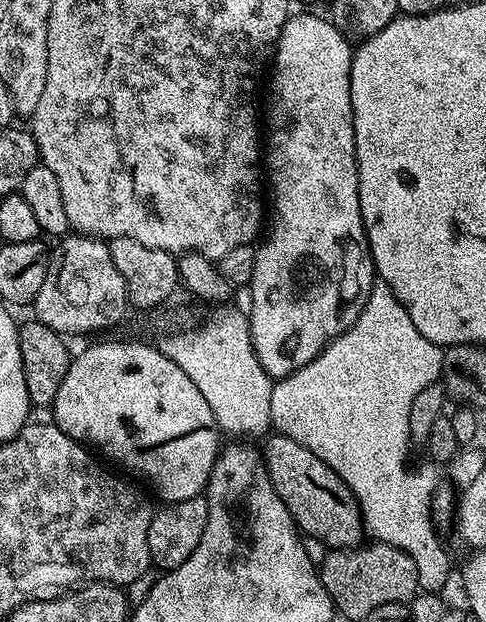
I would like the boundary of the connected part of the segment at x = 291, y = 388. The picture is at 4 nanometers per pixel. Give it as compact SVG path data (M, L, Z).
M377 280L373 284L370 295L356 322L344 333L339 333L333 341L329 341L328 346L313 361L306 363L306 367L295 369L288 377L279 378L273 384L270 395L271 428L281 437L289 437L294 439L294 443L302 443L302 447L306 447L306 451L314 451L314 455L318 455L318 459L322 459L322 463L326 463L326 467L330 467L340 476L342 483L346 483L346 487L350 487L350 491L358 503L360 520L367 536L369 533L372 536L369 538L375 539L381 545L398 547L402 551L406 551L406 555L410 555L410 559L414 559L414 567L418 567L420 589L428 593L438 592L447 583L448 553L440 543L439 535L436 534L438 529L432 520L432 514L424 517L424 485L428 485L428 481L420 481L420 477L416 477L416 473L411 470L412 465L409 462L404 462L410 452L410 445L404 441L404 417L410 419L410 407L414 407L414 398L418 395L418 391L422 391L422 387L437 384L441 380L443 372L444 349L434 344L430 339L426 339L426 335L422 335L422 331L418 331L418 327L414 327L414 319L410 319L410 315L406 315L406 307L402 307L402 303L398 303L398 299L392 294L385 281Z

